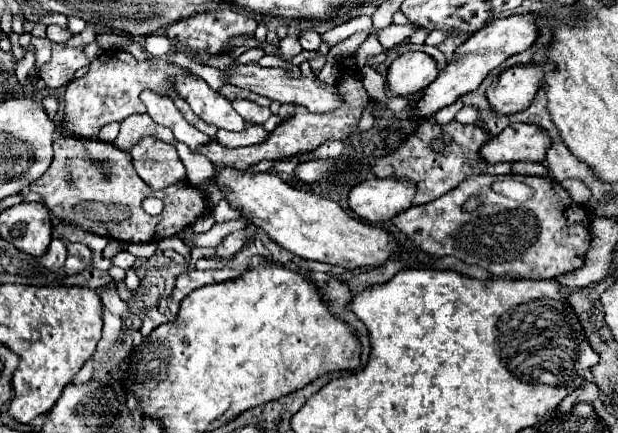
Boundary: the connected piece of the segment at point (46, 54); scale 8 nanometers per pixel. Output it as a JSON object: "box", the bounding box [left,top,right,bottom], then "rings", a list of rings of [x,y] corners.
{"box":[31,37,53,67],"rings":[[[33,37],[31,45],[33,45],[35,51],[37,51],[37,67],[41,67],[43,63],[47,63],[47,61],[51,59],[51,45],[53,45],[53,41],[49,41],[47,37],[45,37],[45,39],[35,39],[35,37]]]}

